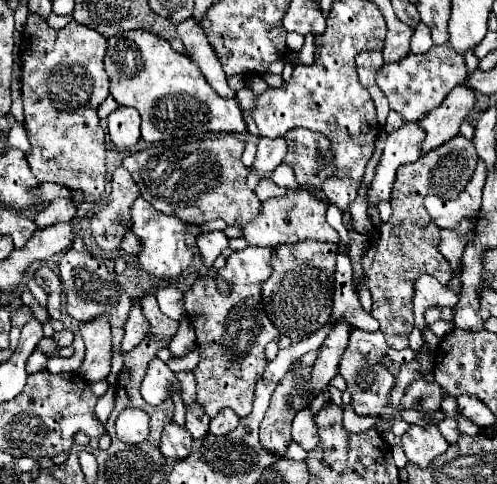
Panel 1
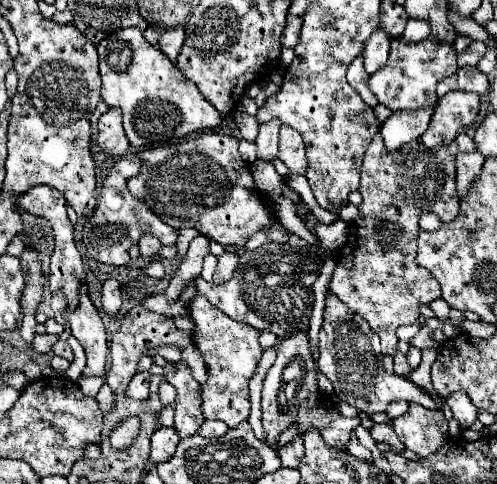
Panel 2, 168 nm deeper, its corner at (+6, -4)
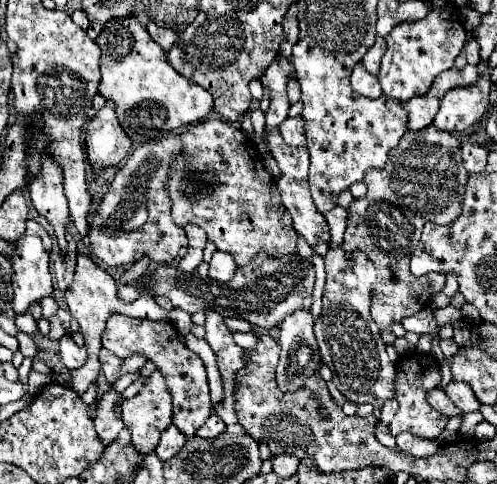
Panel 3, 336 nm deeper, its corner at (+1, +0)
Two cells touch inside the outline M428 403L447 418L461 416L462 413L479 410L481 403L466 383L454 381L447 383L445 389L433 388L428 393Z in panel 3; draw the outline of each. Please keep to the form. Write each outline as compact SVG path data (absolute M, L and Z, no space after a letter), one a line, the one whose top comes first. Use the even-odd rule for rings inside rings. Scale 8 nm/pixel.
M454 381L445 386L445 395L451 399L451 402L461 410L462 413L474 412L479 410L481 403L474 396L473 390L466 383Z
M433 388L429 391L427 399L432 408L435 408L437 412L441 412L441 415L447 416L448 419L462 414L461 410L445 395L445 389Z

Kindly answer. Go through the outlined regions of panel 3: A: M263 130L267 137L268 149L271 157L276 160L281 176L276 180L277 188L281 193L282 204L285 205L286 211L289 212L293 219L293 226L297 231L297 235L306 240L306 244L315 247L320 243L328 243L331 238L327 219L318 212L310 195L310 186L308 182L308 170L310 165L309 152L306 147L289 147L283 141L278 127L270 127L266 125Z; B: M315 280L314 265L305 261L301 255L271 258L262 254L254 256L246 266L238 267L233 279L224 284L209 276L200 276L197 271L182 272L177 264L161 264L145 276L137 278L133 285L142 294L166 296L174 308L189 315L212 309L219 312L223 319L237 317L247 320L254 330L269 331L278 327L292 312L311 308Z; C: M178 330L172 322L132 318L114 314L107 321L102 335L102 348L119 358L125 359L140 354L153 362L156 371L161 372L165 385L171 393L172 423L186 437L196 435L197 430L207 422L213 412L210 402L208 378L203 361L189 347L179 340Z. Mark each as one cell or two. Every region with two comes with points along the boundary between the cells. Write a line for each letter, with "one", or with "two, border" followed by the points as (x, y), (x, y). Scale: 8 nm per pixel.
A: one
B: one
C: one

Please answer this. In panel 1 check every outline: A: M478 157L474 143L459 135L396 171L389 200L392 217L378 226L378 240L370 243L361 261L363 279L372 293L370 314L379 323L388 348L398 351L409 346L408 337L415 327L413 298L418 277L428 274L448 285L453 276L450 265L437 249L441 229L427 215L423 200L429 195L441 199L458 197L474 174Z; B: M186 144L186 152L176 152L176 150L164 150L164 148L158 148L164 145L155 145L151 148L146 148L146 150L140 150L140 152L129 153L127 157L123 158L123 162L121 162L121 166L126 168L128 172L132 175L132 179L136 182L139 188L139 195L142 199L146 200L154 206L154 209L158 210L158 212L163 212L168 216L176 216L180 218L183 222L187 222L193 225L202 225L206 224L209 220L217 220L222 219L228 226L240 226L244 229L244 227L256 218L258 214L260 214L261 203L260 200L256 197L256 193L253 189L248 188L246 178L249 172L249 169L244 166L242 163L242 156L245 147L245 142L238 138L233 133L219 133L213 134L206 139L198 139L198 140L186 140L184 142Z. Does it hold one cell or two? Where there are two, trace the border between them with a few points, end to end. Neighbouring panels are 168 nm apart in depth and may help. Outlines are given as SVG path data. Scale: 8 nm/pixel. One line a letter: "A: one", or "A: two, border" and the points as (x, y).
A: one
B: one

